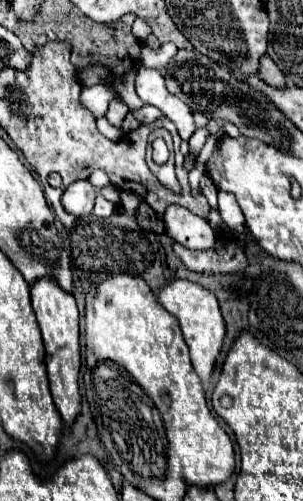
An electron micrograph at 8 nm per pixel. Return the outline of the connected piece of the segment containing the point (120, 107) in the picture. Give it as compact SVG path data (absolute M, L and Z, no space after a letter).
M114 101L114 105L110 105L110 109L108 109L108 113L106 113L106 119L108 119L114 127L118 127L118 129L122 131L122 121L124 121L126 113L128 113L128 107L126 107L122 101Z

